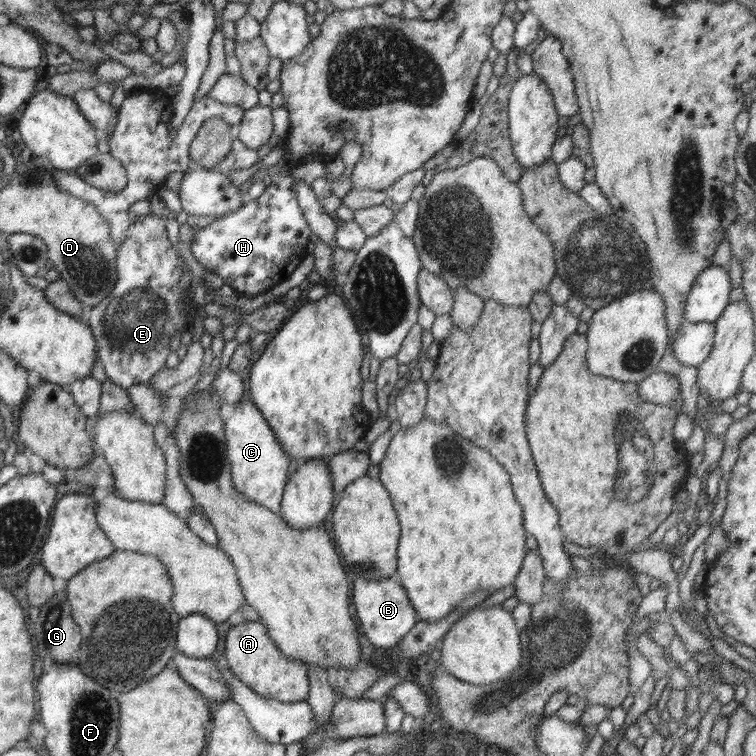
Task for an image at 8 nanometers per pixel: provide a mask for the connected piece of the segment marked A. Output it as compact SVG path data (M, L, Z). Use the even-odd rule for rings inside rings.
M244 620L236 626L232 625L226 636L225 656L232 674L260 696L289 703L308 698L307 664L284 656L262 622Z

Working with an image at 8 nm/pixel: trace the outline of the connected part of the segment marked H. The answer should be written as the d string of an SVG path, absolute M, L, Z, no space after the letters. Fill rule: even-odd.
M279 172L271 176L271 183L260 197L247 200L236 212L218 217L206 227L196 228L195 239L191 244L191 251L196 260L205 269L218 274L239 296L254 299L257 295L265 294L269 289L279 285L283 279L288 278L308 254L308 237L312 231L298 204L295 181L289 172L288 175Z

